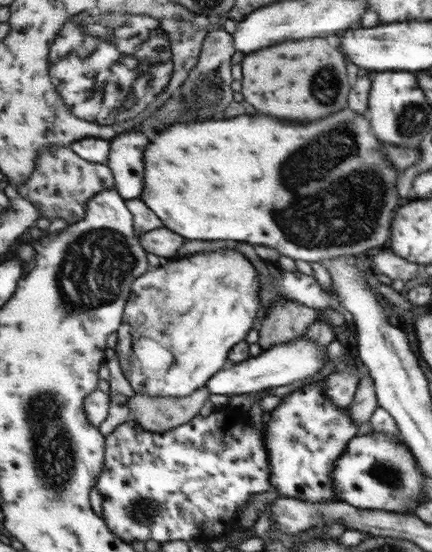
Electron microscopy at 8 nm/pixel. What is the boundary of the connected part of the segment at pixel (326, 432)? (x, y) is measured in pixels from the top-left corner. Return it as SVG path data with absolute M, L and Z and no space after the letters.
M324 381L306 384L284 396L269 411L265 445L270 465L270 484L280 497L320 504L336 501L331 471L344 451L345 445L356 436L349 413L334 407L322 393Z

